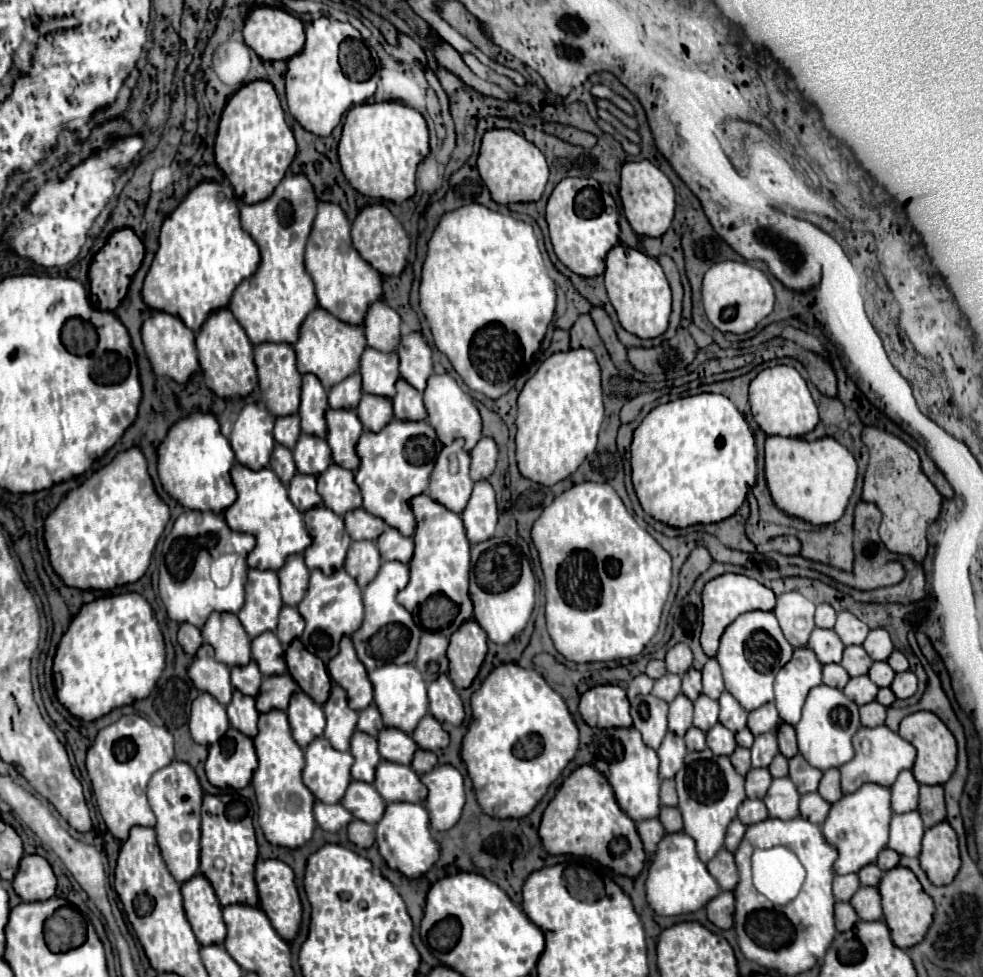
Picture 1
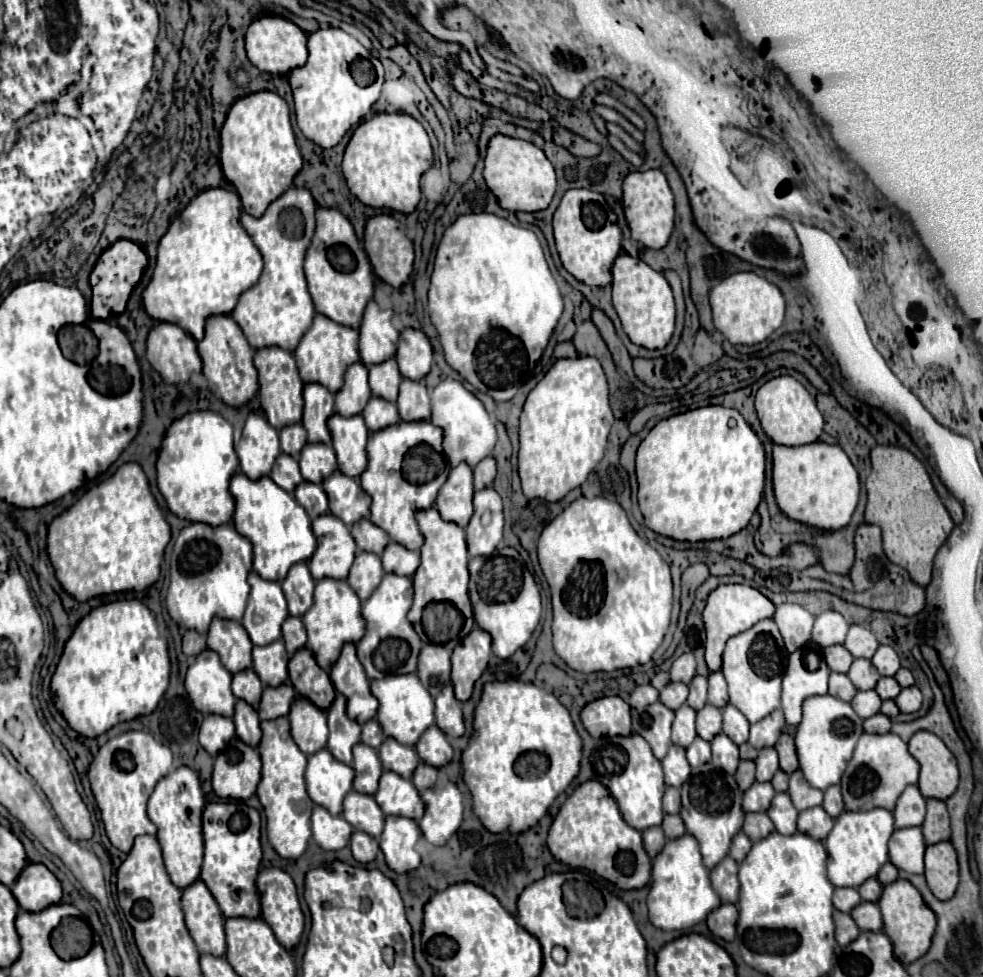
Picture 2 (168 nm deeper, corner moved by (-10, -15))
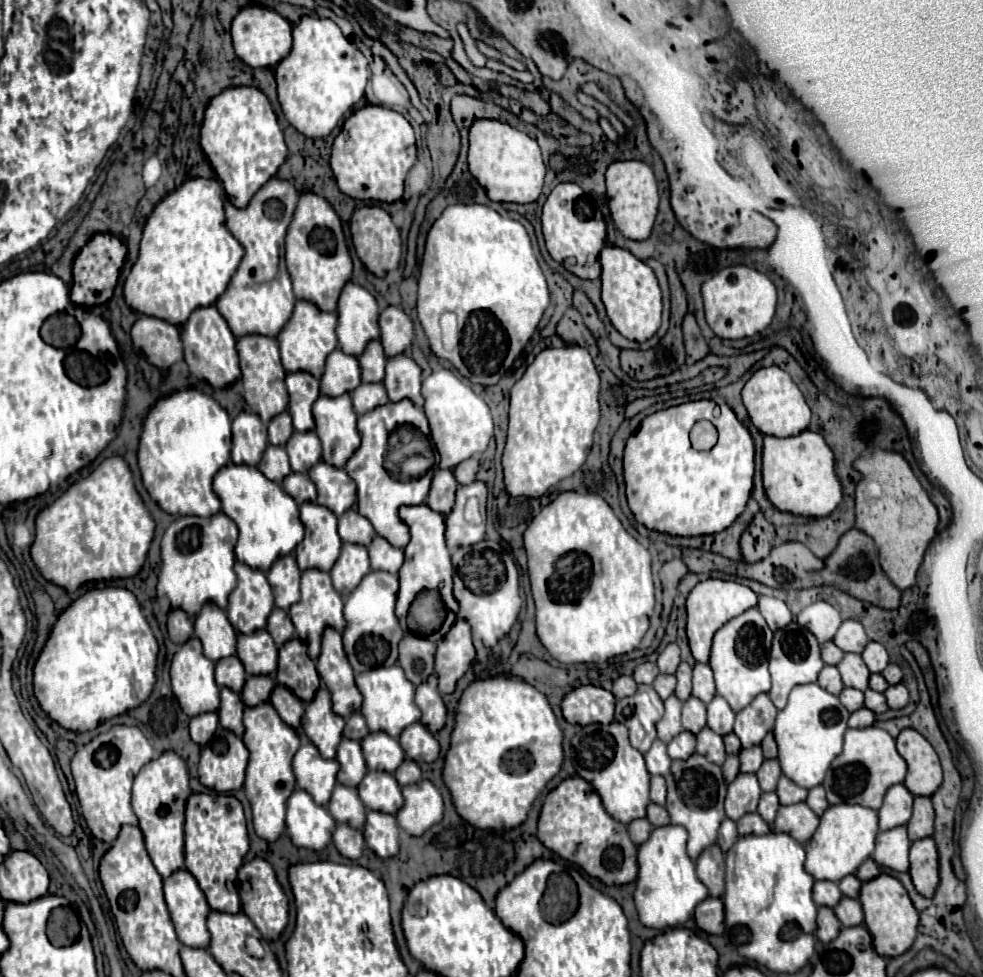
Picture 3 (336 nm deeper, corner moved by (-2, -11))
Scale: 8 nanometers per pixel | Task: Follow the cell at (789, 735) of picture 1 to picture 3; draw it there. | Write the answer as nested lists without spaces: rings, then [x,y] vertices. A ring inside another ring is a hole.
[[[772,732],[762,740],[762,750],[764,750],[764,758],[778,758],[778,746]]]

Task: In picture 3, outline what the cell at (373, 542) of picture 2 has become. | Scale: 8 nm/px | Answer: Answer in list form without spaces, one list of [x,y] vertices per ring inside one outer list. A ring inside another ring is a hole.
[[[350,508],[338,518],[338,534],[342,542],[360,544],[360,546],[368,546],[376,536],[372,524],[364,516],[360,516],[354,508]]]

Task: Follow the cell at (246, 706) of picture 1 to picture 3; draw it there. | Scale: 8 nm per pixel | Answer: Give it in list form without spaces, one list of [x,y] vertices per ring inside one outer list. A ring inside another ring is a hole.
[[[222,688],[220,690],[220,724],[232,732],[236,732],[236,736],[244,734],[244,724],[242,724],[242,714],[244,714],[244,702],[240,700],[240,694],[232,692],[230,688]]]

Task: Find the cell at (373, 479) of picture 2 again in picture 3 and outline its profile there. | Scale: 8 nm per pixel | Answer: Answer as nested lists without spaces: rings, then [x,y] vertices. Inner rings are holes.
[[[400,400],[400,402],[388,402],[380,408],[374,408],[372,412],[366,412],[364,416],[358,418],[358,432],[362,438],[360,448],[356,450],[356,454],[348,460],[346,464],[346,472],[348,476],[356,482],[358,486],[358,512],[368,518],[376,530],[378,536],[386,538],[392,546],[404,548],[410,542],[410,532],[408,526],[400,520],[398,516],[398,508],[404,504],[422,504],[428,496],[428,488],[432,484],[432,476],[436,469],[433,466],[422,480],[412,480],[412,482],[398,482],[392,480],[388,476],[388,472],[384,470],[384,450],[386,450],[386,442],[388,436],[394,428],[402,426],[402,424],[410,424],[416,426],[424,436],[430,436],[428,430],[428,420],[424,416],[422,410],[418,410],[410,400]]]

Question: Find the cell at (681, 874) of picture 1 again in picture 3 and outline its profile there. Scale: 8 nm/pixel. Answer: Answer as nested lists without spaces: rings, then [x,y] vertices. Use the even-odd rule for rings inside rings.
[[[668,824],[654,828],[652,836],[638,846],[638,880],[634,892],[634,904],[638,910],[638,918],[644,926],[664,930],[684,924],[694,908],[708,898],[708,888],[696,876],[696,864],[690,860],[686,852],[688,830]]]

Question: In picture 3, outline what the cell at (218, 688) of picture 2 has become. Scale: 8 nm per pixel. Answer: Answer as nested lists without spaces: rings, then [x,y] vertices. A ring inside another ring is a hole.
[[[190,638],[180,652],[174,654],[172,666],[170,666],[170,678],[172,678],[172,690],[176,700],[180,702],[182,710],[188,716],[196,716],[202,712],[216,712],[220,706],[220,686],[214,680],[214,662],[208,660],[202,652],[202,644],[198,638]]]

